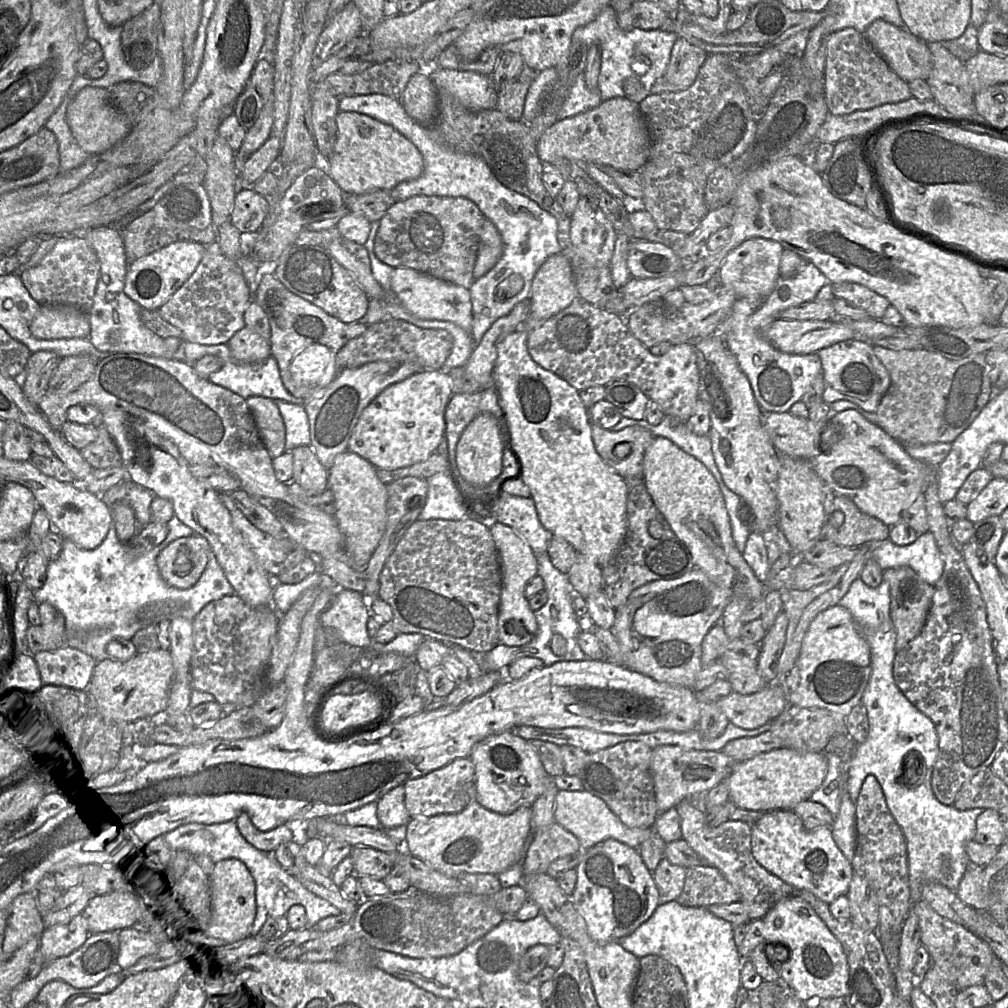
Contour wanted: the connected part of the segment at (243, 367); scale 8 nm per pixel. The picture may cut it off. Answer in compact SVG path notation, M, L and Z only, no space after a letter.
M186 342L184 343L184 353L184 361L190 365L193 365L205 355L215 355L219 357L223 362L222 368L219 371L209 375L207 380L215 385L231 390L244 399L251 396L263 396L273 400L283 400L285 402L302 405L305 401L294 397L286 390L279 374L278 364L272 356L257 364L237 363L230 355L230 350L227 343L220 345L202 345Z

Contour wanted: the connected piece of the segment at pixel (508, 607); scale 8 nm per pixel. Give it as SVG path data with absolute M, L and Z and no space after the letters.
M499 522L484 524L489 526L501 561L502 590L498 612L498 641L507 646L525 645L535 637L538 630L534 611L524 594L527 583L538 575L536 554L523 537L511 527Z

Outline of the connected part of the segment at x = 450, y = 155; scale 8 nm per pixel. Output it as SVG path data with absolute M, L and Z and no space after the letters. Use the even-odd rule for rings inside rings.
M382 94L342 96L339 98L339 110L367 115L392 126L412 142L421 153L424 161L422 174L414 180L400 183L390 191L396 202L414 196L467 198L475 203L484 217L496 226L502 237L501 258L488 273L475 280L469 288L472 307L471 335L452 322L423 320L406 310L410 318L409 324L421 329L442 329L451 335L453 346L445 361L444 370L450 371L463 367L475 345L480 343L491 325L497 319L509 314L516 304L529 299L533 278L543 262L549 256L561 252L557 238L557 220L535 201L502 185L481 157L450 149L439 130L433 126L424 127L415 122L406 114L398 99ZM512 274L520 274L524 286L519 293L508 297L506 286L503 285L499 289L498 286Z

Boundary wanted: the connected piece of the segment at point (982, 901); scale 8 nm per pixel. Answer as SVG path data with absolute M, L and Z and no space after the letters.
M970 863L955 893L966 905L978 911L987 911L989 883L986 867Z

